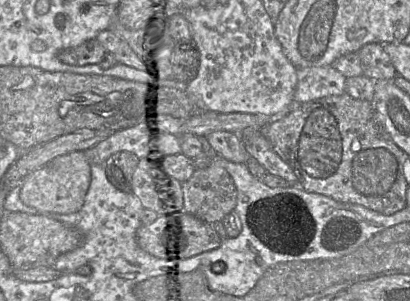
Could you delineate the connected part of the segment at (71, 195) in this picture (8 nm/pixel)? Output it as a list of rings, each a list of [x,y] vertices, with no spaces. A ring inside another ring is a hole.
[[[74,151],[54,158],[48,164],[32,171],[20,183],[20,200],[38,213],[52,216],[79,211],[91,181],[90,163],[84,151]]]

